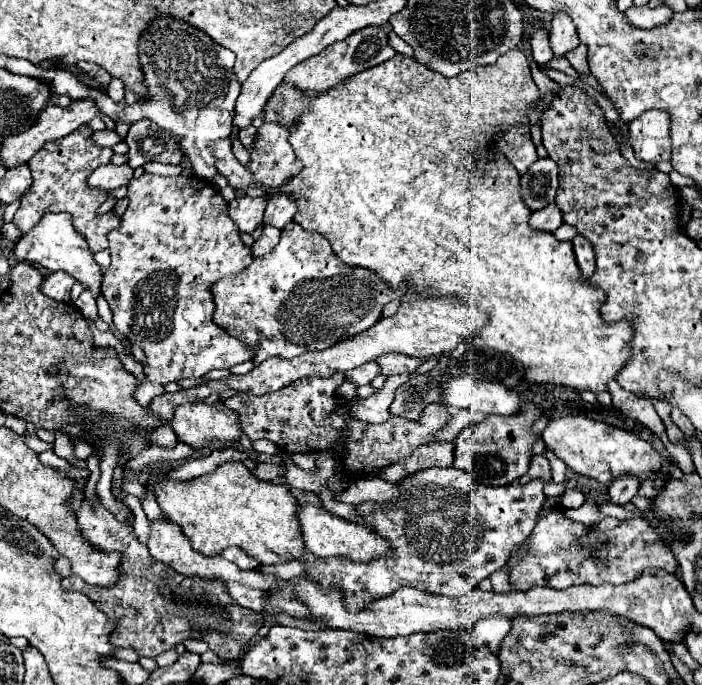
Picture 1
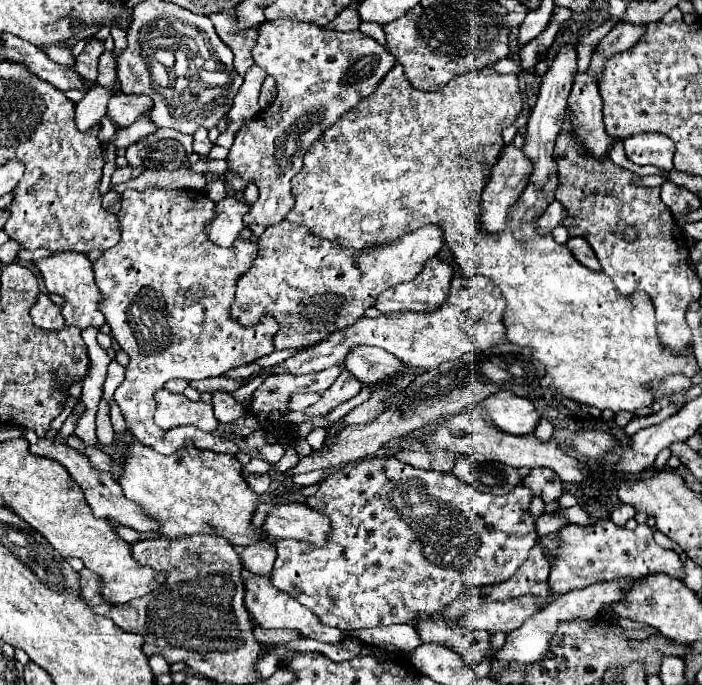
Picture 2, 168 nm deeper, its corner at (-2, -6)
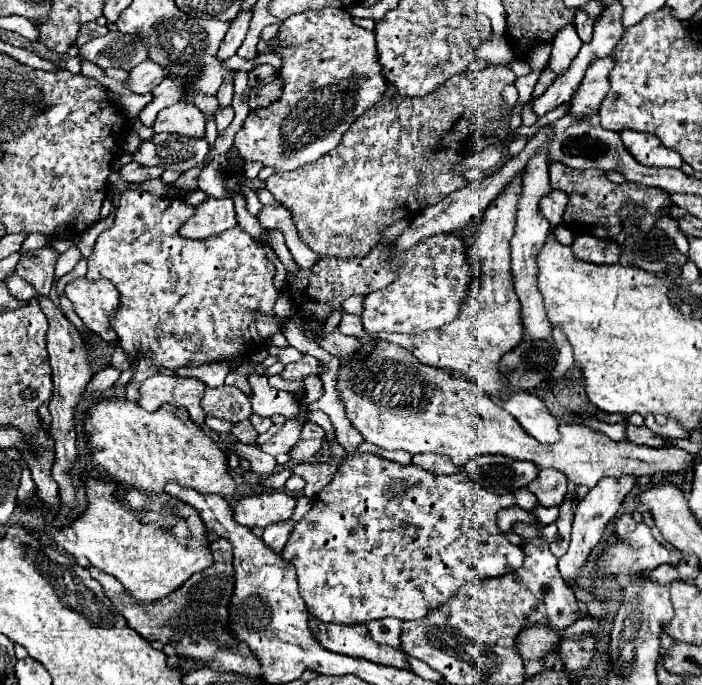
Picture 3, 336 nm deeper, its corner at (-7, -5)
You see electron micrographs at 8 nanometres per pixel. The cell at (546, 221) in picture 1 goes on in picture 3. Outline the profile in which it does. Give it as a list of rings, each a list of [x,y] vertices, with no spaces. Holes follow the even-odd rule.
[[[552,189],[548,193],[548,197],[544,197],[540,201],[540,213],[548,219],[548,223],[552,227],[556,227],[556,225],[562,223],[562,215],[566,211],[566,205],[568,205],[568,197],[564,195],[564,191]]]

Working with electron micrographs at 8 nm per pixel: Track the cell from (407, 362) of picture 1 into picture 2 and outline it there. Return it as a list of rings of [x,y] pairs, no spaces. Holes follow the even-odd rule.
[[[355,346],[355,350],[347,354],[343,366],[363,384],[375,384],[377,380],[395,374],[401,368],[401,362],[383,348]]]

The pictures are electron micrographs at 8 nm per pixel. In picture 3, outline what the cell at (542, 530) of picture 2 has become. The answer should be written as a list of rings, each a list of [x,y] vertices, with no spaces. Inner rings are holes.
[[[510,507],[510,509],[504,509],[498,513],[498,527],[504,531],[504,533],[514,533],[512,531],[512,525],[516,521],[526,521],[528,525],[536,525],[536,517],[520,507]]]

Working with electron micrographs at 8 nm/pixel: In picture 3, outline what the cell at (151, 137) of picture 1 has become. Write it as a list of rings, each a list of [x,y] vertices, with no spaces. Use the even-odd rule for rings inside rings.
[[[160,133],[140,143],[134,161],[138,161],[140,165],[160,167],[162,171],[170,169],[170,171],[184,173],[194,165],[202,163],[206,153],[208,153],[206,139],[194,141],[180,135]]]

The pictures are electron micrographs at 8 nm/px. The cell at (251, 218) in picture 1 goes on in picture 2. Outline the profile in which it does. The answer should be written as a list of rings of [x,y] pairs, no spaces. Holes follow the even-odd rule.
[[[223,198],[215,204],[215,222],[207,226],[207,238],[219,246],[231,246],[239,232],[245,228],[243,216],[249,212],[249,206],[237,198]]]

